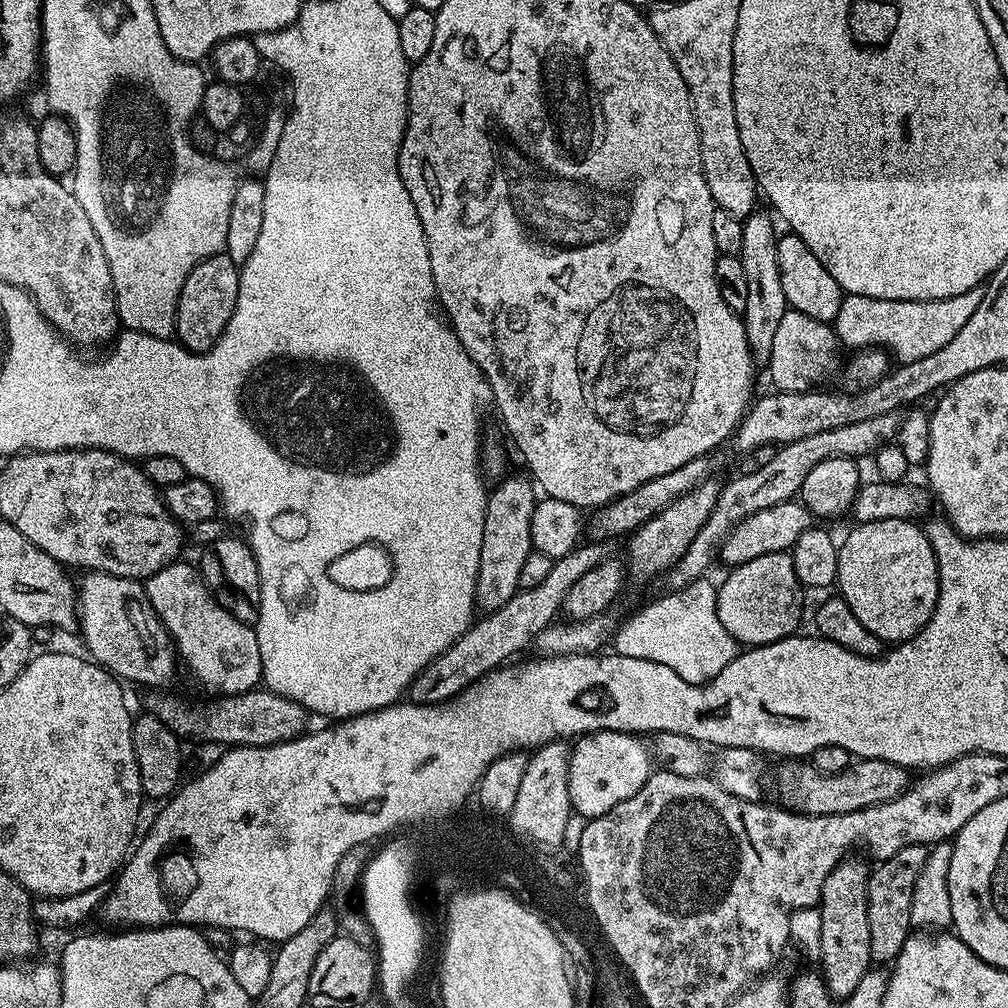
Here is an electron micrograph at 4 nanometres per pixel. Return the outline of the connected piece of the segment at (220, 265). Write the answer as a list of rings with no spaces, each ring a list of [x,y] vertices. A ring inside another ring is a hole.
[[[226,254],[211,256],[194,270],[182,282],[182,294],[178,298],[176,311],[175,339],[190,352],[208,352],[220,340],[226,330],[226,322],[230,322],[230,314],[234,314],[234,306],[238,302],[238,282],[241,265],[235,264]]]

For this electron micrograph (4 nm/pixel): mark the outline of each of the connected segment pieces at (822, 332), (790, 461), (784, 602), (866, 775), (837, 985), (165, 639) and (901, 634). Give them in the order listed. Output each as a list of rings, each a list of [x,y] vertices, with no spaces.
[[[789,310],[782,314],[778,331],[774,333],[774,350],[766,358],[768,372],[777,389],[782,392],[811,392],[819,389],[842,368],[842,345],[836,337],[835,327],[823,320],[815,320],[801,312]]]
[[[891,412],[878,414],[878,418],[862,422],[850,422],[850,426],[838,426],[838,430],[822,430],[822,434],[810,434],[810,438],[798,438],[798,442],[777,447],[767,460],[757,463],[751,470],[741,471],[741,476],[734,477],[729,484],[725,483],[721,487],[718,502],[714,502],[710,518],[704,523],[702,530],[698,530],[694,542],[690,542],[680,561],[668,569],[667,587],[679,590],[701,579],[707,573],[704,571],[711,566],[712,560],[714,564],[720,551],[720,543],[727,538],[733,526],[750,518],[750,514],[758,514],[758,510],[773,508],[793,499],[799,493],[802,482],[806,482],[806,474],[810,474],[810,470],[814,470],[818,462],[839,456],[871,457],[883,444],[893,443],[900,429],[900,418],[900,412]]]
[[[791,553],[764,554],[735,565],[729,572],[717,585],[715,608],[718,620],[739,645],[773,644],[799,629],[806,592],[794,571]]]
[[[857,759],[855,762],[848,765],[846,770],[842,770],[837,776],[831,776],[830,774],[822,774],[818,770],[812,768],[811,763],[808,762],[784,762],[780,769],[776,772],[776,796],[781,805],[787,808],[789,812],[798,812],[801,816],[829,816],[830,814],[850,814],[854,810],[862,810],[863,808],[869,808],[870,806],[878,806],[882,802],[890,802],[894,798],[898,798],[906,791],[910,786],[909,769],[898,766],[894,762],[886,762],[885,760],[862,760]]]
[[[845,858],[840,861],[834,870],[826,878],[826,882],[820,891],[819,909],[822,914],[822,946],[818,957],[819,967],[822,969],[824,985],[827,986],[829,994],[837,1001],[843,1002],[848,999],[854,990],[858,990],[865,983],[864,975],[868,967],[874,964],[870,954],[870,914],[868,913],[868,879],[870,868],[860,860]]]
[[[85,571],[81,576],[84,577],[78,580],[78,632],[84,635],[84,644],[89,652],[87,655],[121,681],[145,684],[148,690],[164,686],[160,684],[166,683],[175,674],[176,664],[178,668],[178,653],[172,635],[160,621],[146,594],[144,584],[140,580],[111,576],[109,572]]]
[[[898,518],[856,524],[838,547],[835,587],[846,606],[854,610],[858,622],[892,646],[914,638],[934,614],[940,593],[940,568],[923,527]]]

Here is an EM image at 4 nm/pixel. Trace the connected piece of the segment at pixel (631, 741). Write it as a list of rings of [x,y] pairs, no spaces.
[[[589,732],[581,736],[571,745],[568,757],[568,785],[570,786],[570,802],[579,815],[595,818],[614,810],[618,802],[626,802],[648,781],[654,771],[654,757],[649,745],[644,744],[639,735],[630,732]]]

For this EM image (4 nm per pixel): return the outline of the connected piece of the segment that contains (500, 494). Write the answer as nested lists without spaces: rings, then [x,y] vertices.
[[[505,477],[489,493],[486,521],[483,523],[482,551],[475,582],[477,607],[484,612],[500,609],[519,591],[518,575],[533,551],[531,520],[538,494],[529,477]]]

